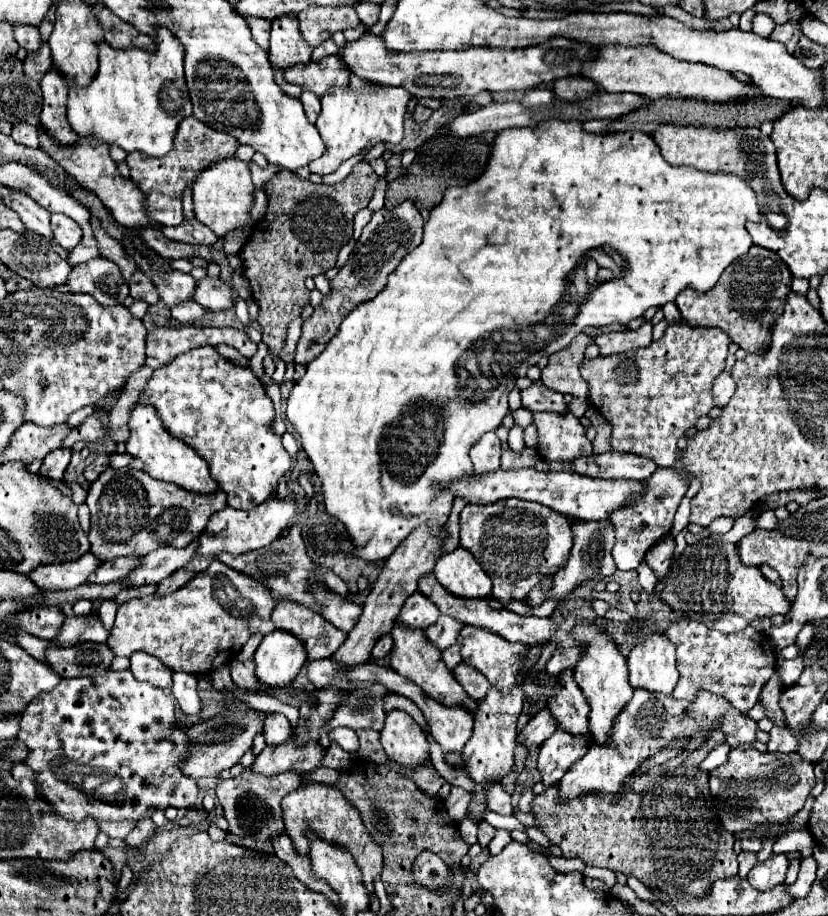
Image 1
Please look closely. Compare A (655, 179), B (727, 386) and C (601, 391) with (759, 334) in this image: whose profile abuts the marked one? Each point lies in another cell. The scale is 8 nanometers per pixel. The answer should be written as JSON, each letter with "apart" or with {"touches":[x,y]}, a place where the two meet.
{"A":{"touches":[717,281]},"B":"apart","C":{"touches":[708,327]}}

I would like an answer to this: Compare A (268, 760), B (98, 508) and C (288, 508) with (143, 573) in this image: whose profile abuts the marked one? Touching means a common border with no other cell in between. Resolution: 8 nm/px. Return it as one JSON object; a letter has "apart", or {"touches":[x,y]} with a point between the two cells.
{"A":"apart","B":{"touches":[170,545]},"C":{"touches":[197,546]}}

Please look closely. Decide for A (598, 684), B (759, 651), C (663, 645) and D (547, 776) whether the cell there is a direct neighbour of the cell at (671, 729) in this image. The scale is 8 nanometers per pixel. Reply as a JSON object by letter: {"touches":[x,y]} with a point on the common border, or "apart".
{"A":{"touches":[614,721]},"B":{"touches":[714,693]},"C":{"touches":[653,691]},"D":{"touches":[574,763]}}

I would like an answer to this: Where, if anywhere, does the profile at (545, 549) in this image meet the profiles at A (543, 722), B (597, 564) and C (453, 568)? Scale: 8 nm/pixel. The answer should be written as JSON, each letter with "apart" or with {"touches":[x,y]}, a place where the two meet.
{"A":"apart","B":{"touches":[557,571]},"C":{"touches":[480,567]}}

